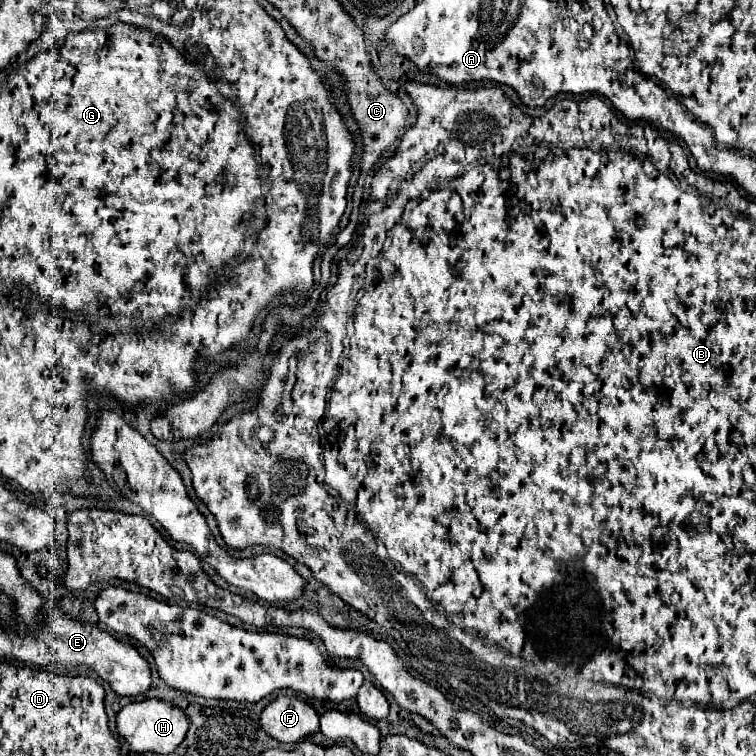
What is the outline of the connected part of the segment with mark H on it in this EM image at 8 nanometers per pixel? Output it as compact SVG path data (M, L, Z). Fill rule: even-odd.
M147 698L141 702L131 702L117 714L119 736L125 738L135 752L157 752L171 754L185 738L189 730L189 716L175 704L159 698Z

